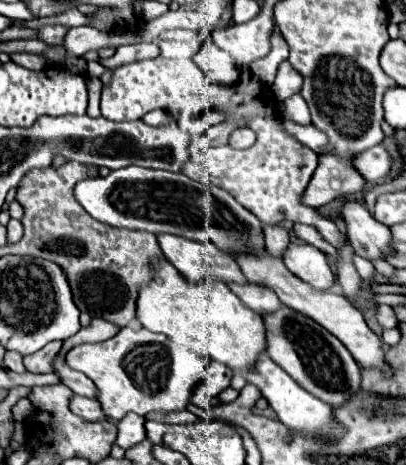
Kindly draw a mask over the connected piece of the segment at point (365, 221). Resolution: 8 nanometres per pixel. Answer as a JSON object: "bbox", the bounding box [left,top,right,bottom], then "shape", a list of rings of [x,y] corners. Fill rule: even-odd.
{"bbox":[340,202,390,260],"shape":[[[344,202],[340,206],[340,216],[346,222],[346,236],[356,254],[366,260],[378,260],[390,254],[390,230],[362,204]]]}

